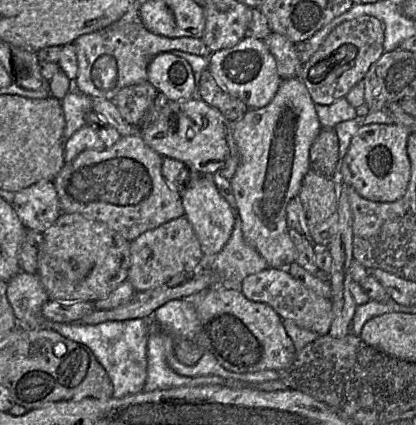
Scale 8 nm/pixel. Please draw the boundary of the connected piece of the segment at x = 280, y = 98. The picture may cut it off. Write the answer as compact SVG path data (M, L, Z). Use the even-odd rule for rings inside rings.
M299 77L284 79L269 104L257 109L248 109L233 123L233 139L240 160L230 183L237 213L241 218L242 234L244 240L258 251L271 268L285 269L296 259L296 250L288 235L286 207L291 199L298 196L302 180L310 170L310 148L322 128L314 105Z

